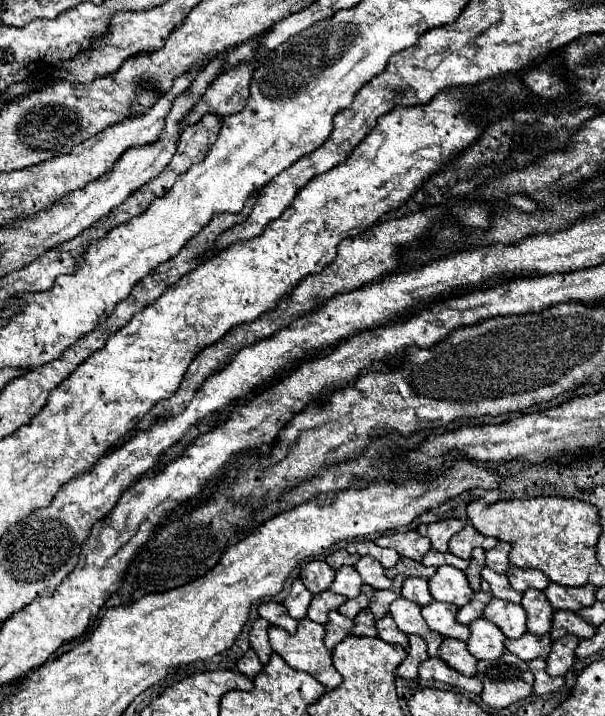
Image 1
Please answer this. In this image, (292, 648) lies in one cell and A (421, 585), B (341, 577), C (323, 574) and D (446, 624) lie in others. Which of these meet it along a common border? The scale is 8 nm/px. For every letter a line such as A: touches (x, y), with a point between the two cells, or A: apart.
A: apart
B: apart
C: apart
D: apart

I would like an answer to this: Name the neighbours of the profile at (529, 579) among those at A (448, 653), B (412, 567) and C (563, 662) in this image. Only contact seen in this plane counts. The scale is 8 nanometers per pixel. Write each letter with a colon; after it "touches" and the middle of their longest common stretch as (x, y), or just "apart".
A: apart
B: apart
C: apart

